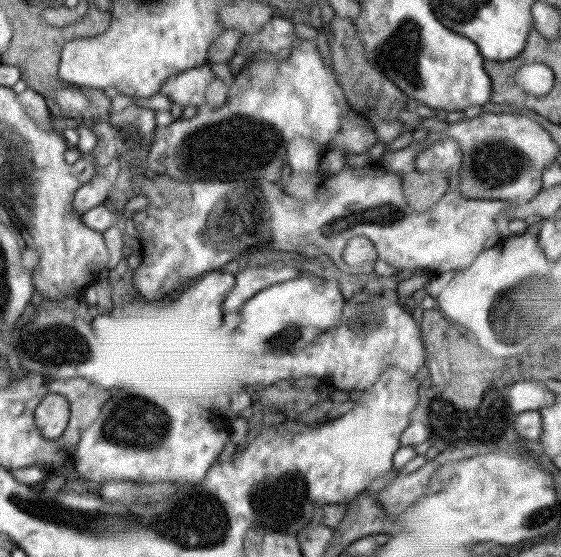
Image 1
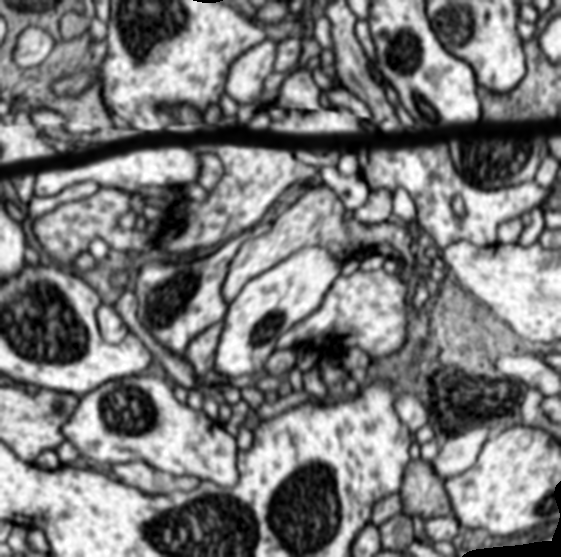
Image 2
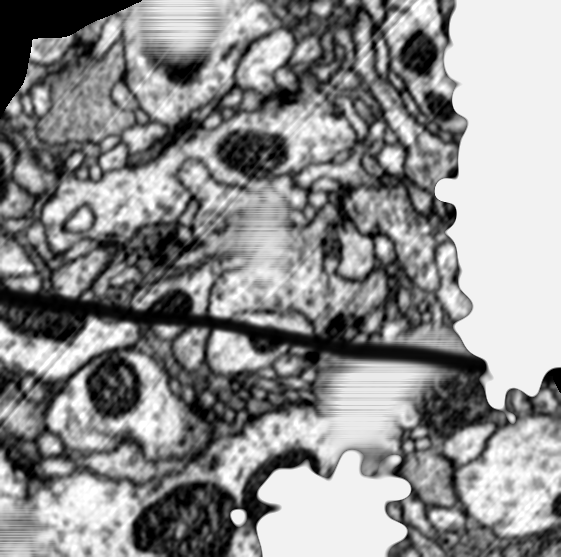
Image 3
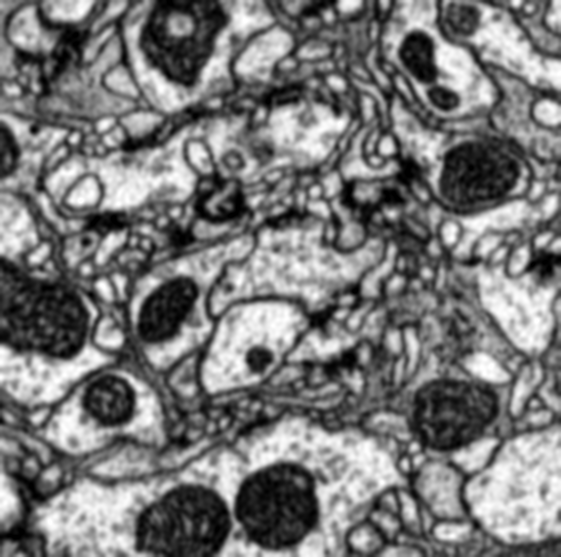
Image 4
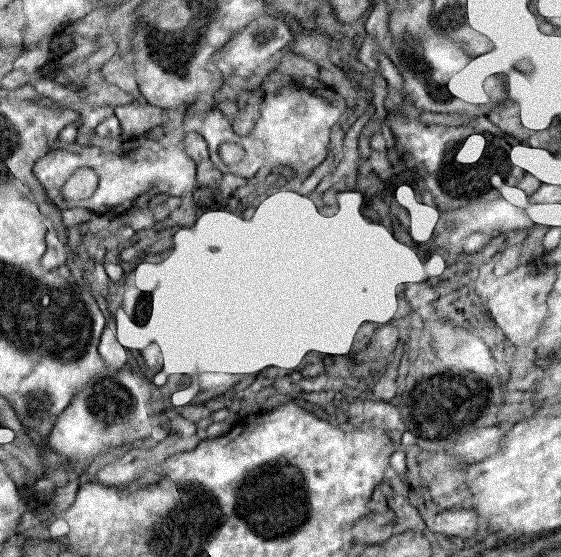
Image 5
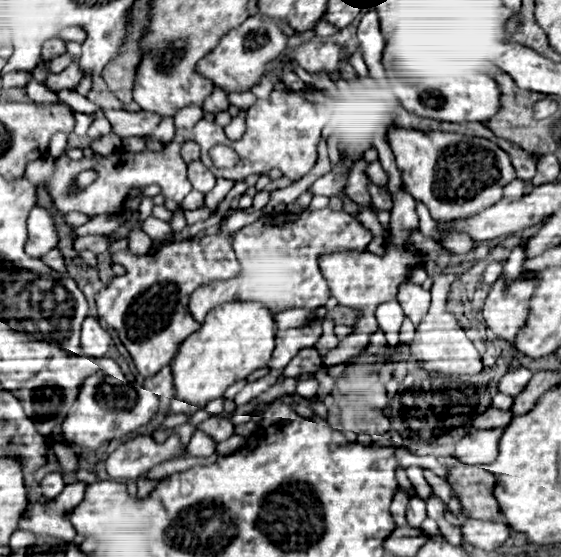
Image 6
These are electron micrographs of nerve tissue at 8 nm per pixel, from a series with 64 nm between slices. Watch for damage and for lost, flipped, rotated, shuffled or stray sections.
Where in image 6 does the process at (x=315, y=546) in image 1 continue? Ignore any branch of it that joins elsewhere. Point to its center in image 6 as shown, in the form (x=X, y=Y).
(x=408, y=540)

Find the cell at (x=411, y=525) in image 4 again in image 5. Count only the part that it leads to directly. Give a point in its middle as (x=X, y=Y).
(x=393, y=479)

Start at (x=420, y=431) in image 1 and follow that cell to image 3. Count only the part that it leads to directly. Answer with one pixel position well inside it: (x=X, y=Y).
(x=408, y=418)

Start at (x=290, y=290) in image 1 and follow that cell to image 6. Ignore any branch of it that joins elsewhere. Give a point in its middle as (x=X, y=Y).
(x=238, y=339)

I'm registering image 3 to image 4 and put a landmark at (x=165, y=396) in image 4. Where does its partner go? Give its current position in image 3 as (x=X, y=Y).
(x=167, y=376)

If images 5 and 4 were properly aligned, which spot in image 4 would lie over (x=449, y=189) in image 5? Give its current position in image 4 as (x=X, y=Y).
(x=454, y=197)

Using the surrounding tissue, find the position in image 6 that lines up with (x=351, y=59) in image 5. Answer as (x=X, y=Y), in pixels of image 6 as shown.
(x=342, y=63)

